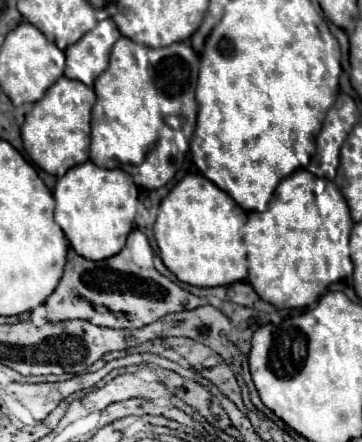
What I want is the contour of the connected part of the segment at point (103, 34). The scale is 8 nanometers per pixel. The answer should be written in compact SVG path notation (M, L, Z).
M112 19L96 23L96 27L88 31L88 35L66 49L64 75L92 87L94 79L108 67L108 55L116 39L120 39L120 31Z

